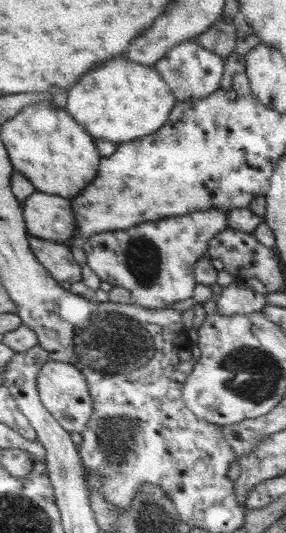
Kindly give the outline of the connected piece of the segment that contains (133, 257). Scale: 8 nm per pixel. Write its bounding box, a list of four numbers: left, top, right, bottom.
[74,209,229,310]

